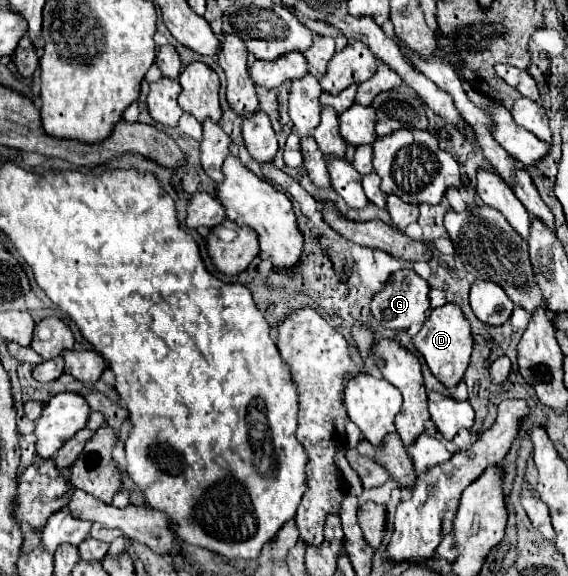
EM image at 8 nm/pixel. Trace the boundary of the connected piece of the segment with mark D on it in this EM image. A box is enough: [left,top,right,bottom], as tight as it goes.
[413,303,473,389]

